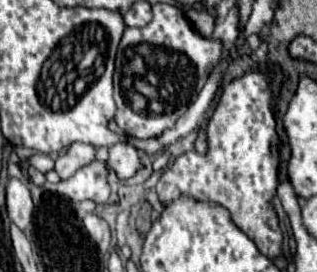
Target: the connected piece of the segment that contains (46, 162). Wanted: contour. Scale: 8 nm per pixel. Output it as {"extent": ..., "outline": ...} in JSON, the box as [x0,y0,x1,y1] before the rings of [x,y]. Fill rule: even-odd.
{"extent":[27,153,53,173],"outline":[[[37,153],[37,155],[31,155],[29,159],[27,159],[27,163],[29,165],[33,165],[33,167],[37,167],[39,171],[43,171],[43,173],[47,173],[47,171],[51,171],[53,169],[53,159],[49,157],[49,155],[43,155],[43,153]]]}

